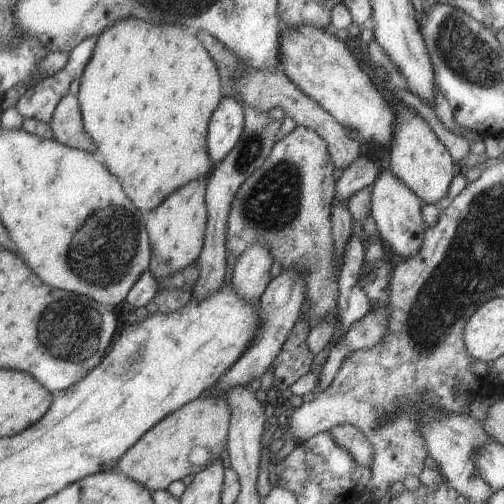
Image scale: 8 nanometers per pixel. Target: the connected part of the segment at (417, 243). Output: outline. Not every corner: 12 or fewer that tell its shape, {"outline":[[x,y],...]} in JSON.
{"outline":[[388,168],[371,216],[393,253],[412,258],[427,228],[420,198]]}

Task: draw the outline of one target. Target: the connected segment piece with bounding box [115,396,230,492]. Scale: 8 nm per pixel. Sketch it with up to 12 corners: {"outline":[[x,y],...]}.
{"outline":[[196,398],[148,430],[115,468],[151,492],[221,459],[226,398]]}

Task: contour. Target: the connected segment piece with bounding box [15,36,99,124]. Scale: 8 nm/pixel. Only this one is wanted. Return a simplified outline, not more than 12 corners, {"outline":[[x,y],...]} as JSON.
{"outline":[[98,37],[69,53],[59,72],[30,86],[15,105],[24,119],[49,124],[82,77]]}

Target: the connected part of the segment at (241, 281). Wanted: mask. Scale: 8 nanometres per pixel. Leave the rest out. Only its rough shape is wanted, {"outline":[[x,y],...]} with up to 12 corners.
{"outline":[[250,244],[236,260],[232,288],[259,304],[274,258]]}

